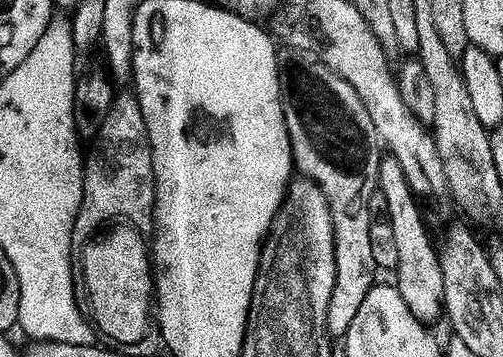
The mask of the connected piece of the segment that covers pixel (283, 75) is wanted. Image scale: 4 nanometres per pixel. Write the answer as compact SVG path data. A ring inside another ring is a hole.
M282 48L278 50L278 83L282 85L282 111L286 117L286 131L290 137L290 157L292 166L301 177L311 178L324 192L332 216L334 229L334 259L336 260L336 280L332 284L332 300L328 302L328 324L326 331L331 339L341 339L348 332L348 324L356 320L360 304L368 292L376 285L374 274L378 266L372 258L372 236L370 224L372 213L369 201L378 190L378 165L382 159L380 139L368 116L368 108L356 96L356 88L348 84L328 64L324 64L315 54L305 54L303 50Z

